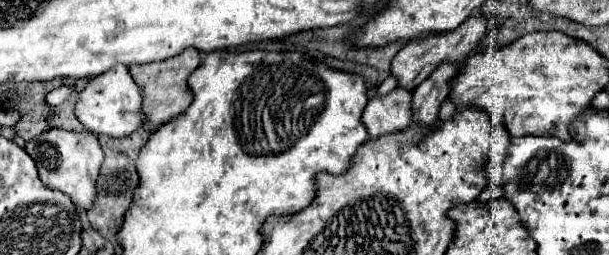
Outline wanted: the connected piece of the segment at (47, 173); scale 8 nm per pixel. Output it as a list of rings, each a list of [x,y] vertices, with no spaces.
[[[51,128],[37,136],[35,140],[27,142],[27,154],[35,160],[39,178],[47,188],[59,190],[67,194],[77,212],[89,210],[97,200],[97,176],[101,170],[101,160],[105,158],[101,144],[95,134],[91,132],[69,132],[63,128]]]

